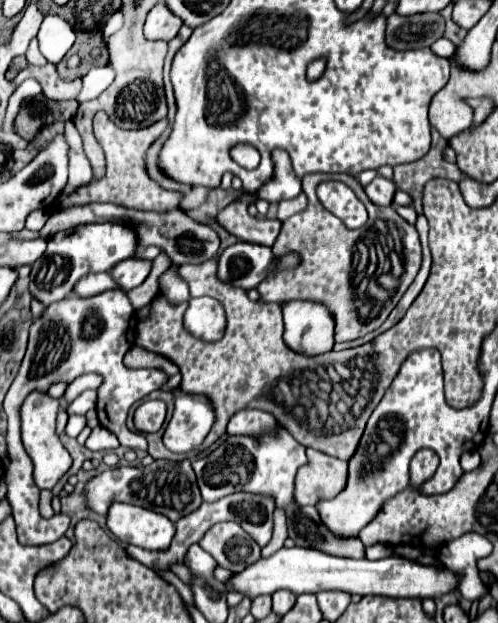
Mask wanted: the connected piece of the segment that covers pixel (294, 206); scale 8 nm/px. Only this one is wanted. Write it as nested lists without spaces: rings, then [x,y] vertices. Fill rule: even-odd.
[[[303,192],[297,196],[297,198],[293,198],[293,200],[285,200],[285,202],[279,202],[279,208],[277,208],[277,220],[285,220],[285,218],[289,218],[291,214],[297,214],[297,212],[301,212],[303,208],[307,206],[307,198],[303,196]]]

